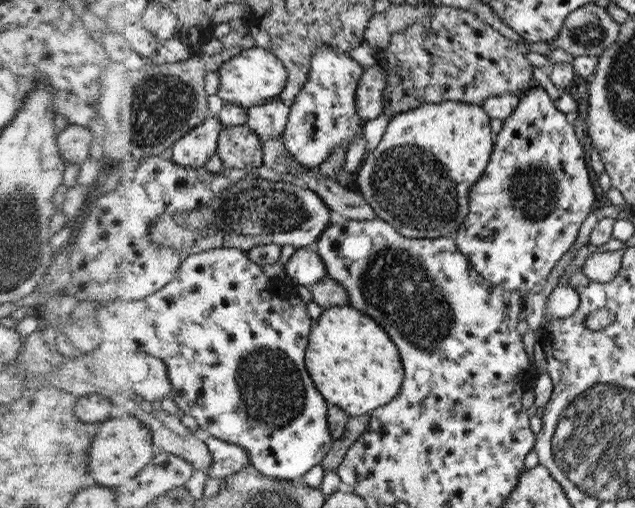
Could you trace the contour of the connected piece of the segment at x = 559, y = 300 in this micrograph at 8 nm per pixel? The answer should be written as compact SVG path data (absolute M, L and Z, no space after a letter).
M557 283L554 290L550 293L546 303L545 316L540 325L539 334L553 318L561 319L570 316L575 310L578 310L580 304L579 294L567 284Z

